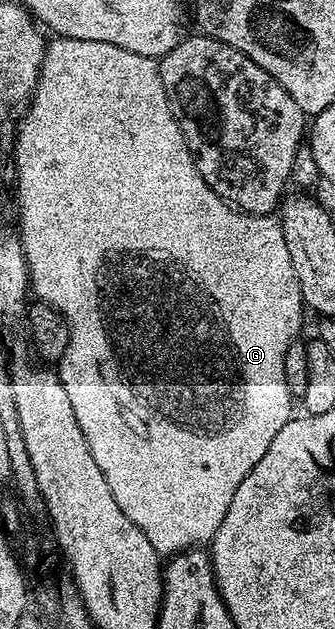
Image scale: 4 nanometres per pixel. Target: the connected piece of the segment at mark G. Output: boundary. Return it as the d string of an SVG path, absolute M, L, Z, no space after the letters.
M68 39L54 40L51 45L51 65L53 61L53 77L43 75L37 81L37 89L33 93L33 99L29 102L20 118L21 126L17 129L17 205L21 208L21 229L19 225L19 236L21 239L21 250L25 252L25 262L29 268L29 288L36 300L55 307L65 316L65 322L69 328L69 346L63 351L59 362L59 376L67 396L71 399L71 407L75 410L75 419L79 419L79 427L87 439L87 447L91 447L91 455L95 455L95 463L99 463L99 471L103 471L103 479L107 479L107 487L111 487L111 495L115 495L115 503L119 503L119 511L147 535L151 547L162 558L168 559L186 549L205 547L212 542L215 531L219 531L219 523L227 515L227 507L231 507L231 499L235 499L235 491L239 483L251 475L251 467L267 455L267 447L271 447L271 439L283 431L283 427L294 416L293 405L295 398L289 394L287 379L283 375L283 355L287 355L287 347L291 347L293 341L298 340L301 329L301 309L303 302L299 283L295 279L295 271L289 268L289 256L287 255L287 239L283 235L283 227L276 216L266 215L260 217L254 213L242 213L236 207L230 207L221 198L207 187L207 183L199 175L197 164L193 162L193 152L185 141L183 131L175 119L175 115L169 106L167 91L161 82L161 70L158 62L151 57L135 55L135 51L123 51L123 47L115 47L115 43L99 43L98 41L71 41Z

